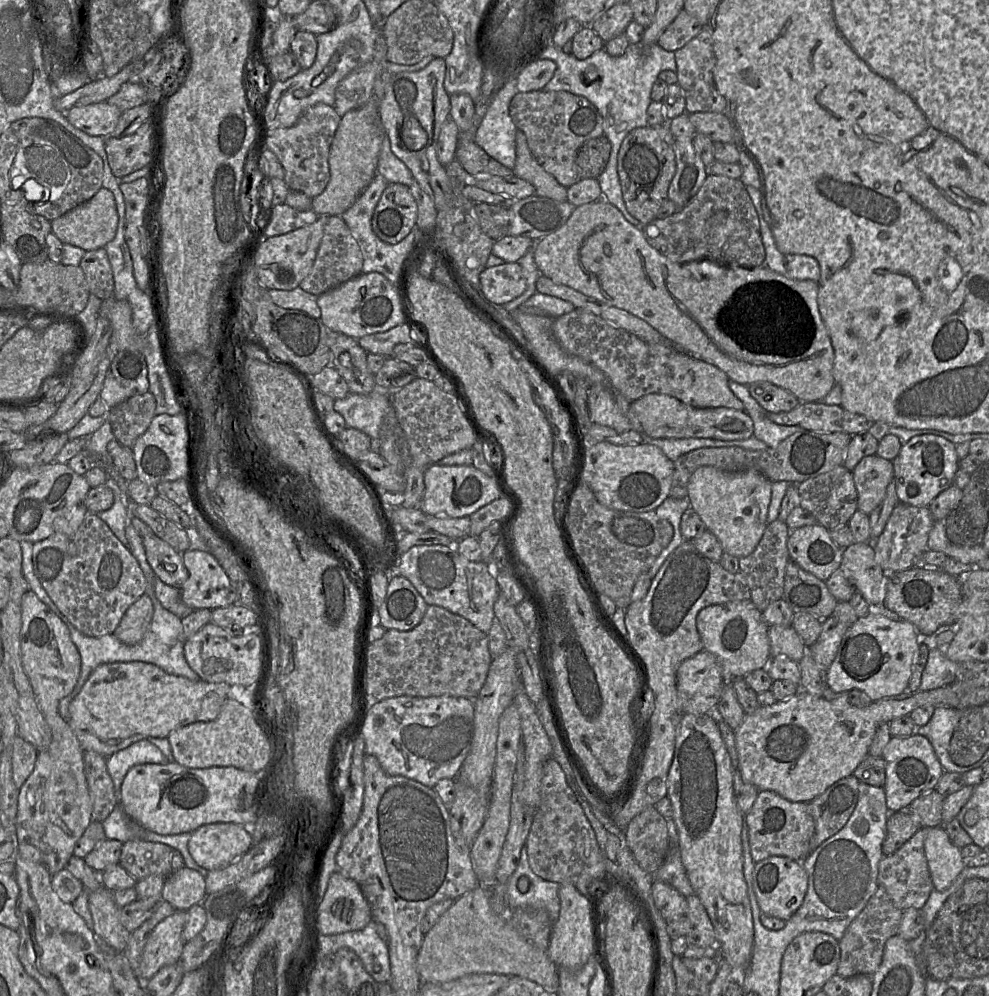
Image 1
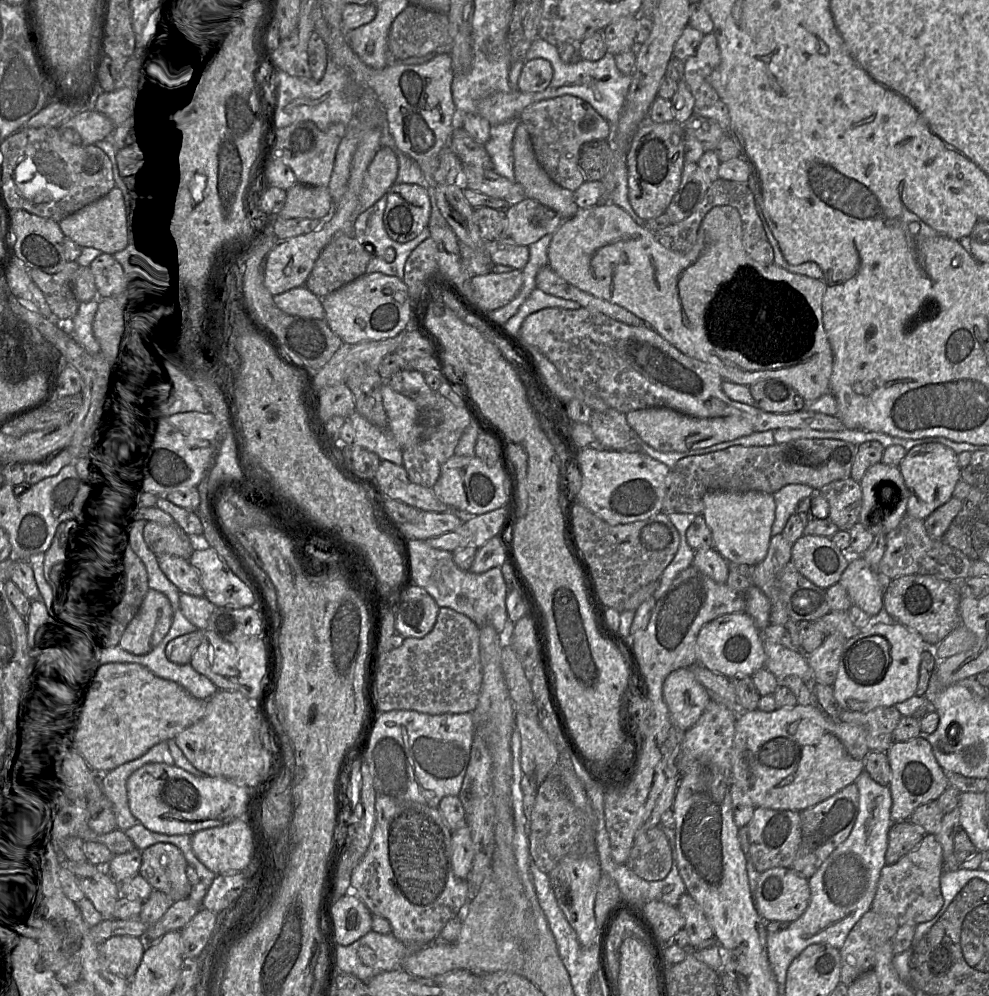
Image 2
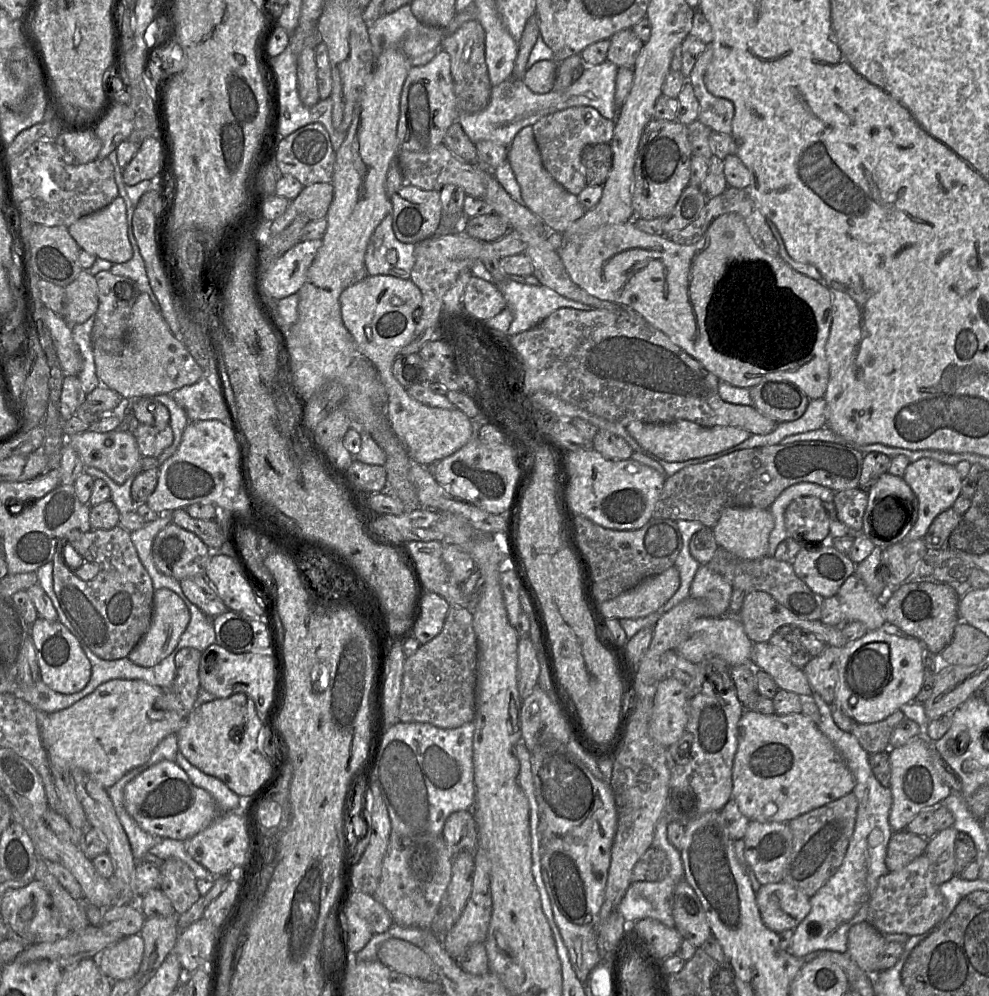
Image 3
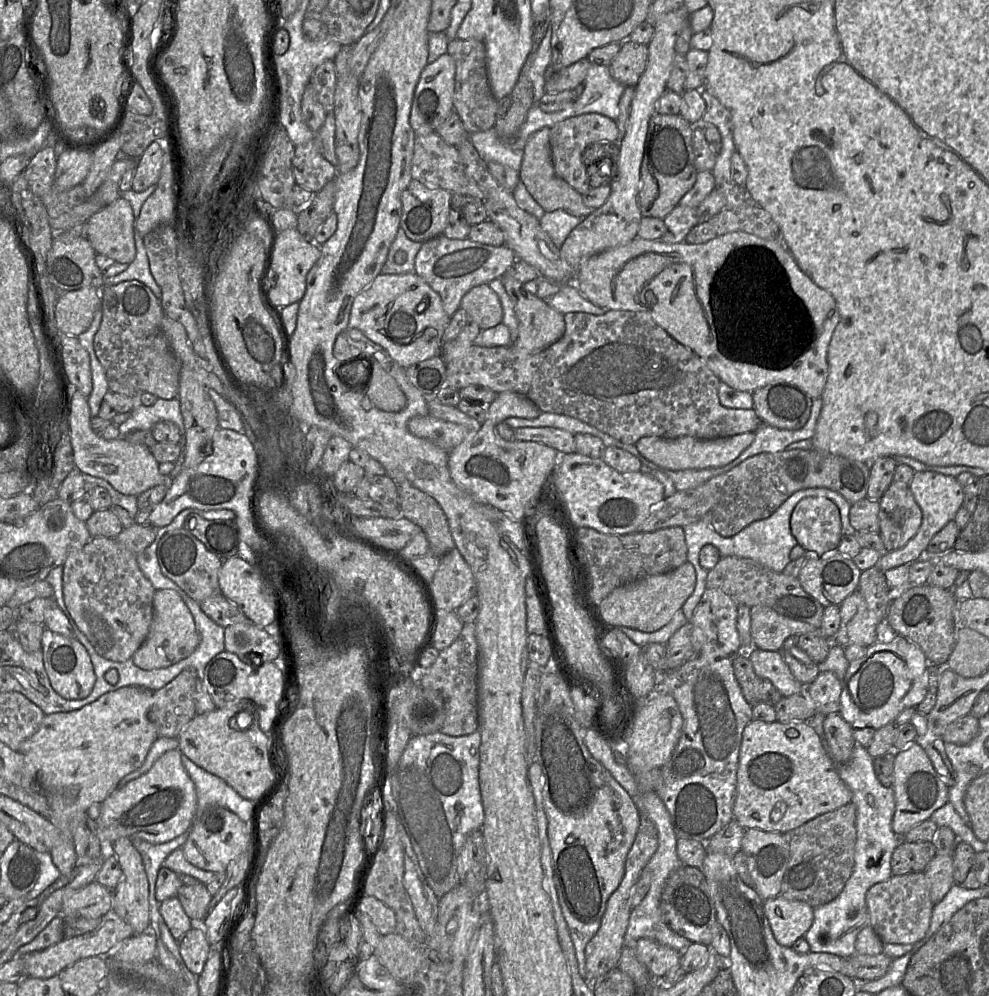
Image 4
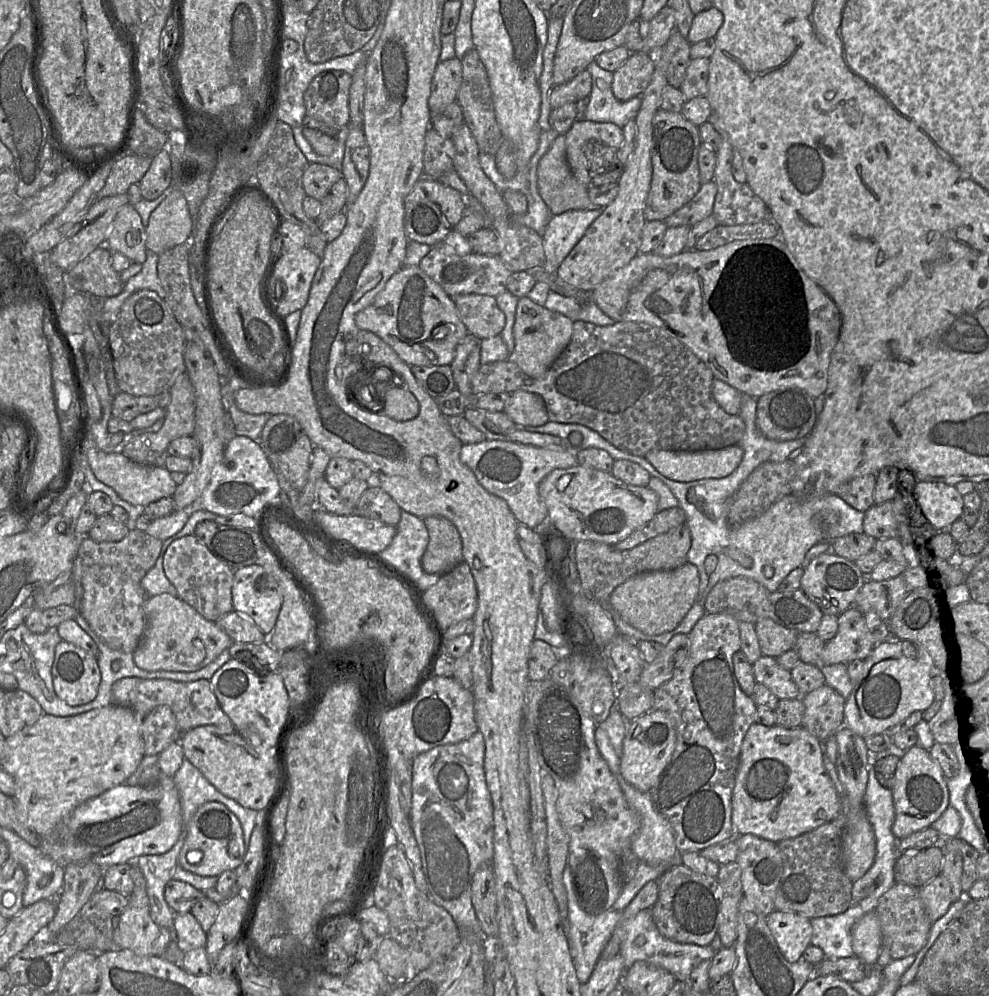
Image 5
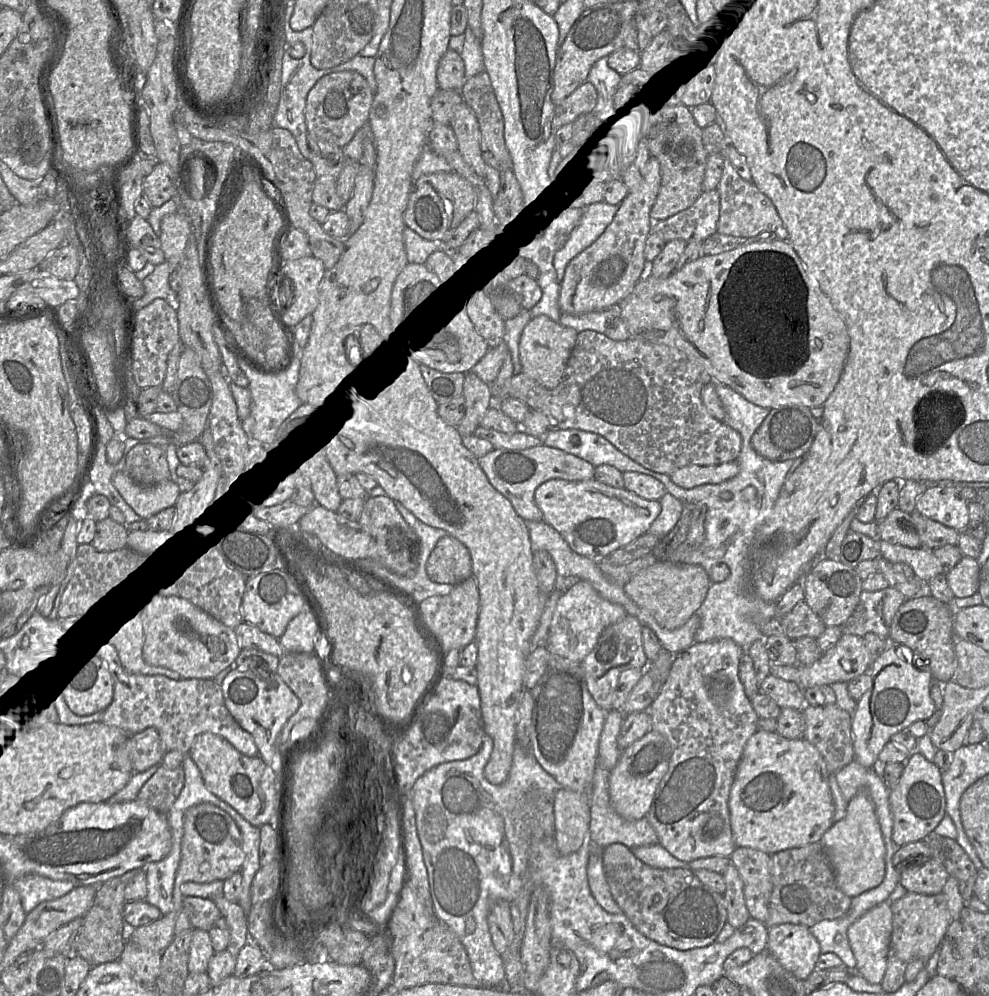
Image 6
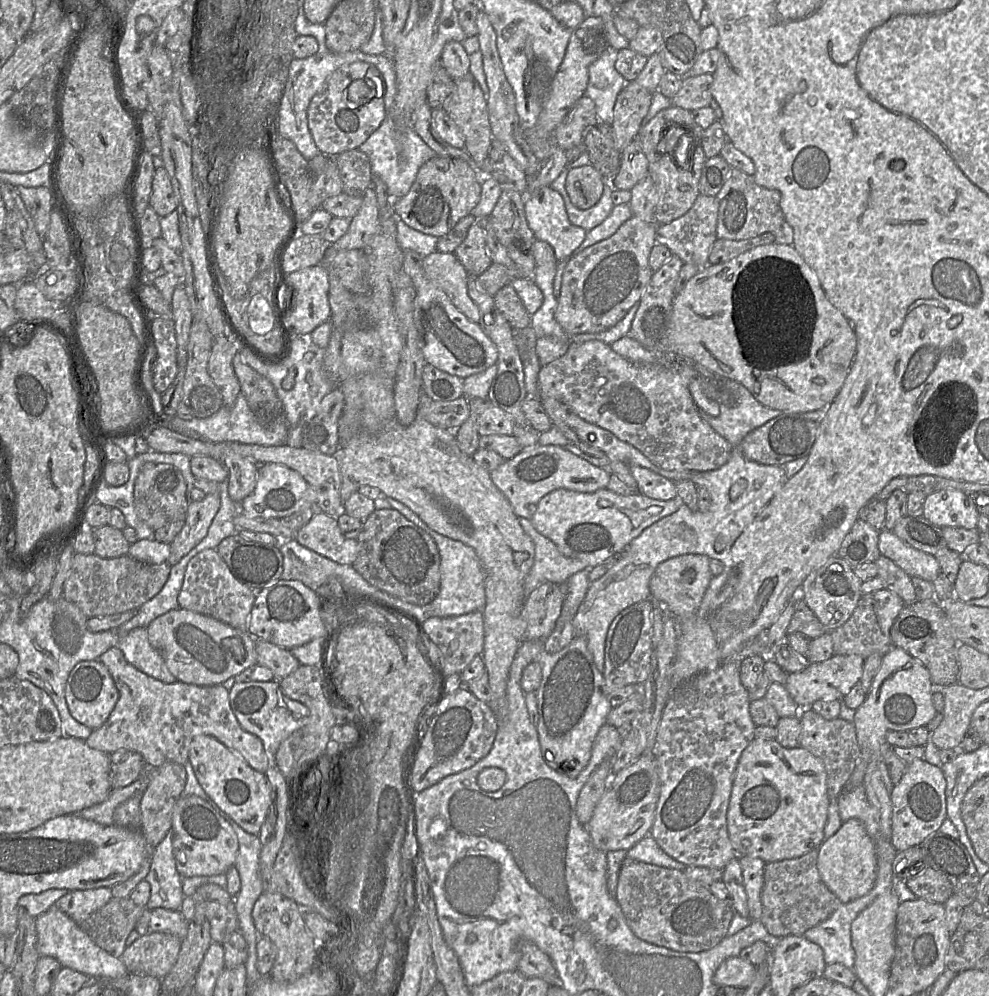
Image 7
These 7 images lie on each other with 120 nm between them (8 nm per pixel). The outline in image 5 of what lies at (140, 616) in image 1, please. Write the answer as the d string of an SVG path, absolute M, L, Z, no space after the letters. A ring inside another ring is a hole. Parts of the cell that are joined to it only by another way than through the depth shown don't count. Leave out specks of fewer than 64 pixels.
M147 596L146 627L134 651L135 664L146 671L194 672L212 663L234 642L214 621L207 620L177 596Z

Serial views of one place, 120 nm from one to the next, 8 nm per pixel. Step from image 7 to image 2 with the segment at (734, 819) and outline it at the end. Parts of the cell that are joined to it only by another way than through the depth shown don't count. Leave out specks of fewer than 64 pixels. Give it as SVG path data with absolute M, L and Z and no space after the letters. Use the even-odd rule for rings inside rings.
M797 704L793 707L777 708L772 712L759 709L742 711L737 715L733 739L732 782L741 788L755 808L801 812L854 783L864 770L868 752L870 750L863 727L833 719L814 704Z

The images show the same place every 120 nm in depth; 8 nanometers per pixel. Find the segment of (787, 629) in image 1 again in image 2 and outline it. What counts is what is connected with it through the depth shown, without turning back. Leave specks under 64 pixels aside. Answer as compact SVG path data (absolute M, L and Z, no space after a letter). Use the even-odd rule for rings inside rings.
M764 639L763 646L766 655L765 668L779 681L793 675L812 684L812 671L803 652L791 650L768 639Z

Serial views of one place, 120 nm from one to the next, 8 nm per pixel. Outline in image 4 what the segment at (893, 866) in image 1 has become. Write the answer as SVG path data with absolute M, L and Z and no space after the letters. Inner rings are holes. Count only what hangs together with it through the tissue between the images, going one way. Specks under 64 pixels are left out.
M924 872L891 876L887 881L873 885L866 894L869 925L885 944L911 944L926 935L932 917L930 899Z

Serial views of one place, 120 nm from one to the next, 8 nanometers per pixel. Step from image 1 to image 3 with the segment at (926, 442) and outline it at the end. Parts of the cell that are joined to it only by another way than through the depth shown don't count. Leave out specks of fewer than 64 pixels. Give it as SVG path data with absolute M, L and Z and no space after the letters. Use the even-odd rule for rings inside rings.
M921 458L910 462L902 478L911 487L919 502L917 520L904 540L924 539L933 520L940 513L953 507L954 502L961 494L962 479L955 466L941 463L932 458Z

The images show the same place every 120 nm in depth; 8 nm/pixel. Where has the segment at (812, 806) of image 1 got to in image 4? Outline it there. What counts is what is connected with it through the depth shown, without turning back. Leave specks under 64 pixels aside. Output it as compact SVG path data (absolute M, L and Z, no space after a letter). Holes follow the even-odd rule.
M850 802L836 810L821 814L785 833L789 843L789 861L783 875L780 895L789 900L805 902L812 908L825 905L839 896L854 867L856 845L856 806Z

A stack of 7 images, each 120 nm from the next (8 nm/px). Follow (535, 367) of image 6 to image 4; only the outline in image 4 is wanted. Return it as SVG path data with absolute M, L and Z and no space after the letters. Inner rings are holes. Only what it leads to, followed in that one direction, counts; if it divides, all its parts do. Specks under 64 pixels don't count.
M509 275L501 277L506 292L511 298L519 324L519 334L514 347L526 354L535 354L557 342L565 333L564 314L550 307L543 299L529 293L523 284Z

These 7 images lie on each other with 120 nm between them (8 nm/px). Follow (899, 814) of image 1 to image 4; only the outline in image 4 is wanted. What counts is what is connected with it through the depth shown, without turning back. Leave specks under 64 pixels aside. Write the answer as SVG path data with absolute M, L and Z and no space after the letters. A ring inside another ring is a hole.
M901 839L891 857L892 875L924 872L936 852L932 841L908 842Z

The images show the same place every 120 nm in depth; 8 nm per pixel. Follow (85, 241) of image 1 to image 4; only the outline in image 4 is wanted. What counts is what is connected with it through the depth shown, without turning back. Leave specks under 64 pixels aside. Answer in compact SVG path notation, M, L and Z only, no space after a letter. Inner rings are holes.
M119 197L86 222L86 238L97 254L130 264L136 255L135 217L131 204Z

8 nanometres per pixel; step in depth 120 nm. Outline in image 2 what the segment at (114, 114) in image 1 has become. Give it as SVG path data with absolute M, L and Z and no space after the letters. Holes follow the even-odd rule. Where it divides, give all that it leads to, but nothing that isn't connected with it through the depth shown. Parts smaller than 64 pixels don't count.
M87 109L64 121L60 127L74 129L81 137L82 145L92 145L107 137L113 128L110 119L94 109Z

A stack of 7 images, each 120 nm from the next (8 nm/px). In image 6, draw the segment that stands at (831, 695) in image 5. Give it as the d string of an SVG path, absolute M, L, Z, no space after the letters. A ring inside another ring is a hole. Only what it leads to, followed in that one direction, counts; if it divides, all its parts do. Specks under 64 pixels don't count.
M836 703L825 706L805 705L803 737L817 748L830 774L836 774L855 760L852 715Z

